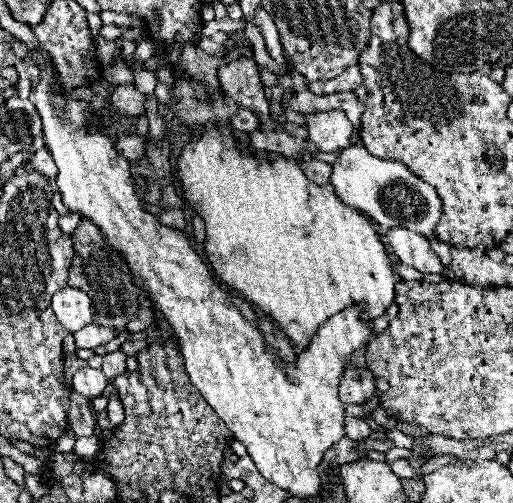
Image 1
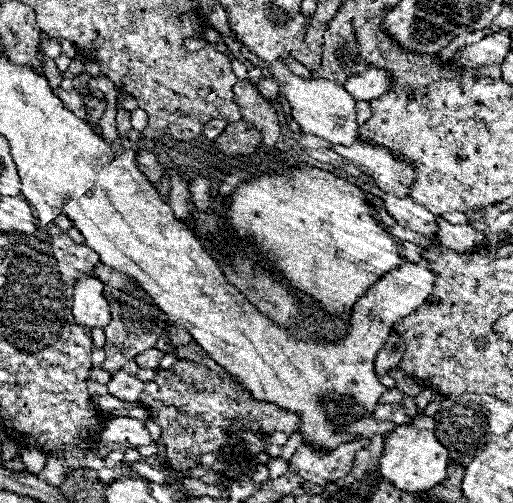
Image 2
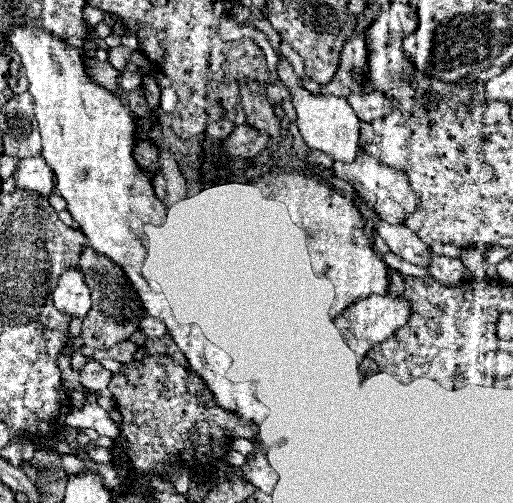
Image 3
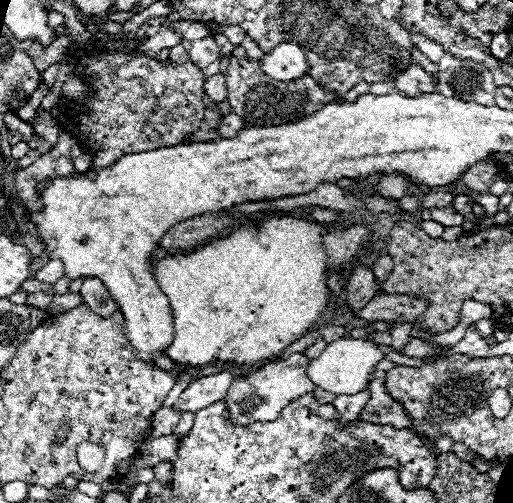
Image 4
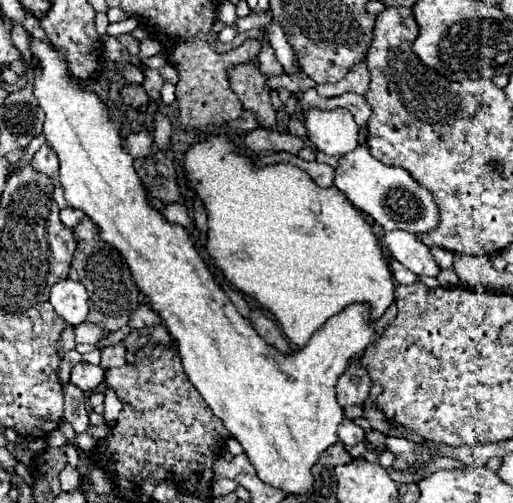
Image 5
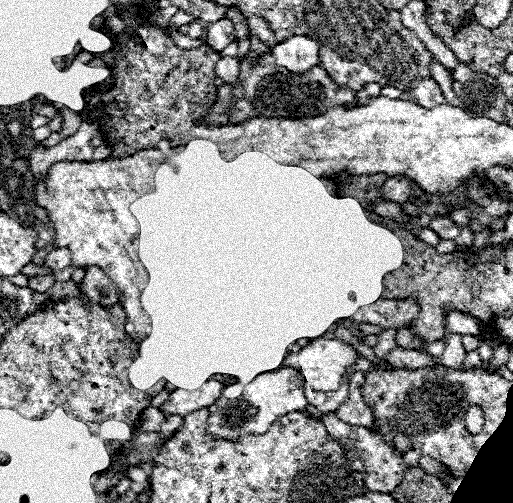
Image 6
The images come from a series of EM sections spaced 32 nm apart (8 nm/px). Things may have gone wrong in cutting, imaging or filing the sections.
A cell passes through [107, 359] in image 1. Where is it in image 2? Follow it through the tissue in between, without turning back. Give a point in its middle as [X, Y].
[150, 360]

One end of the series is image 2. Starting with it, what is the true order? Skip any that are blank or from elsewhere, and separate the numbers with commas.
2, 3, 4, 6, 5, 1

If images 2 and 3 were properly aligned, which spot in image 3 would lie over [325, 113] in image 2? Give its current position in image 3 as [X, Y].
[330, 129]

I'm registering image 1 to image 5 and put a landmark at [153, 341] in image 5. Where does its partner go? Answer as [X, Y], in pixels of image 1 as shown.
[156, 344]

